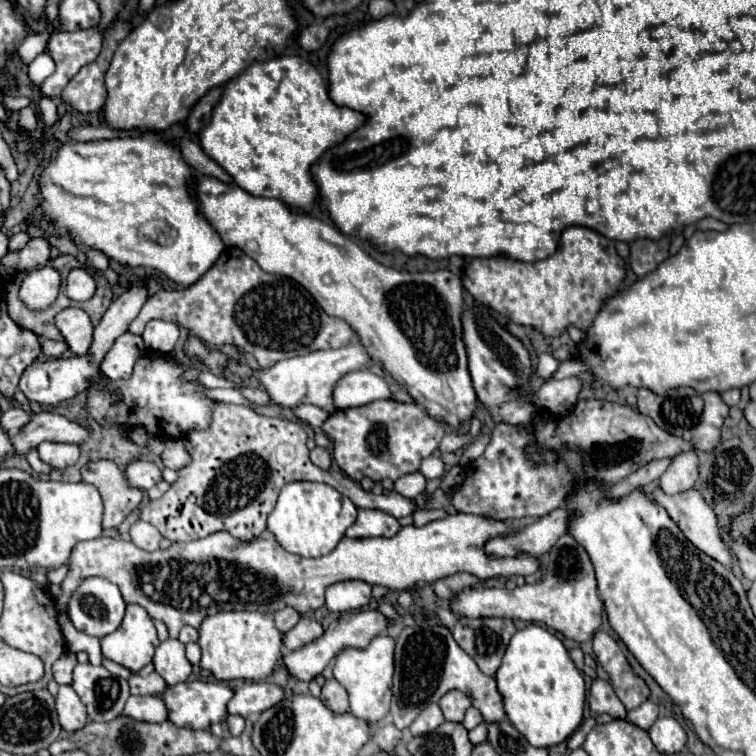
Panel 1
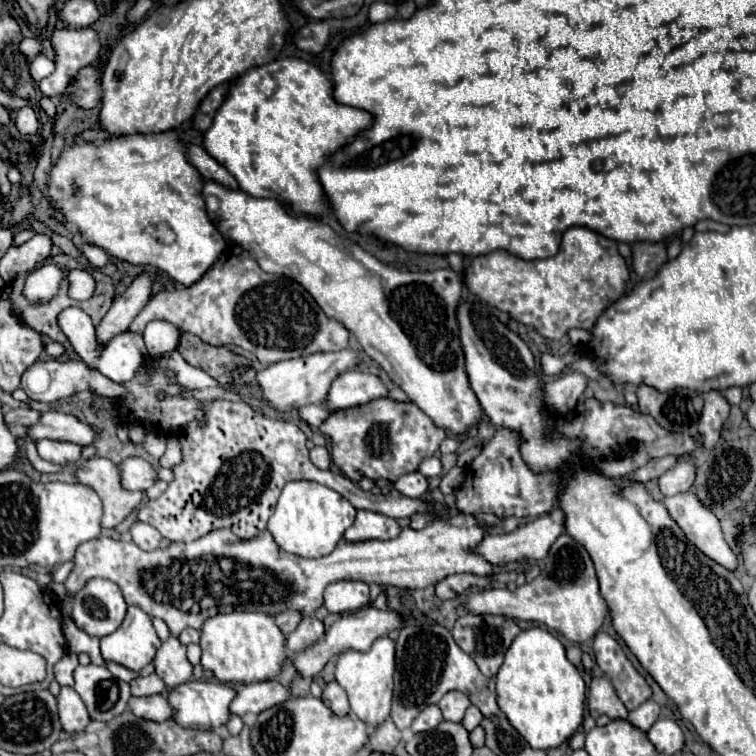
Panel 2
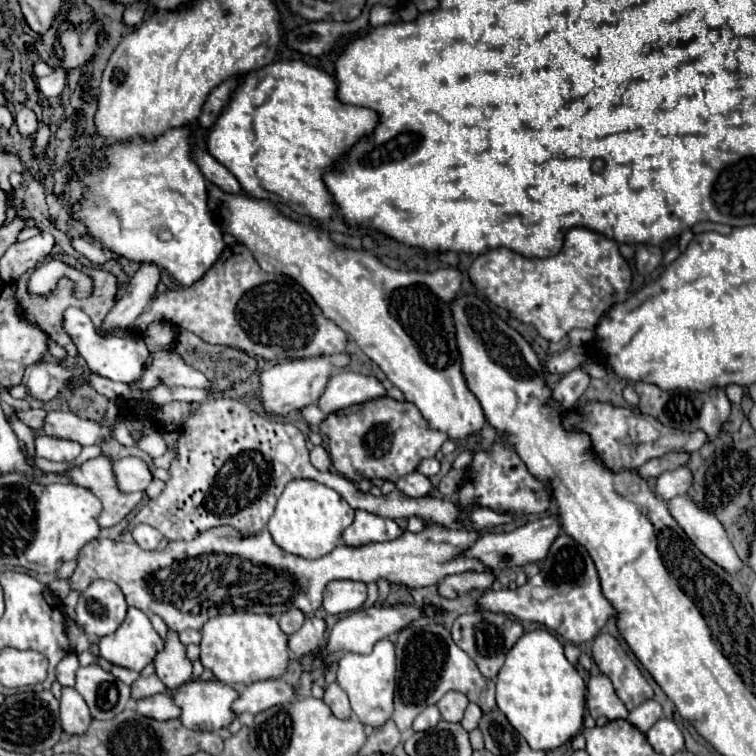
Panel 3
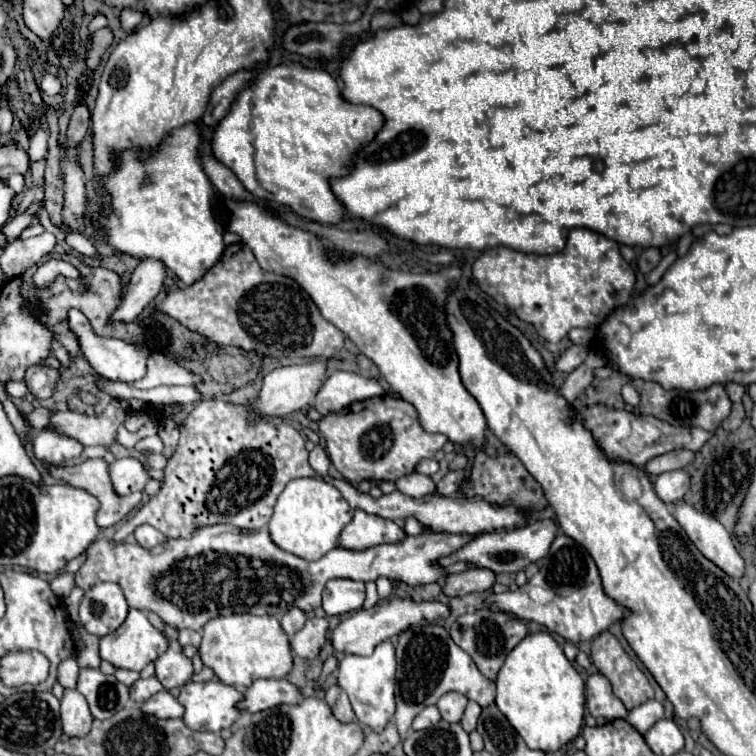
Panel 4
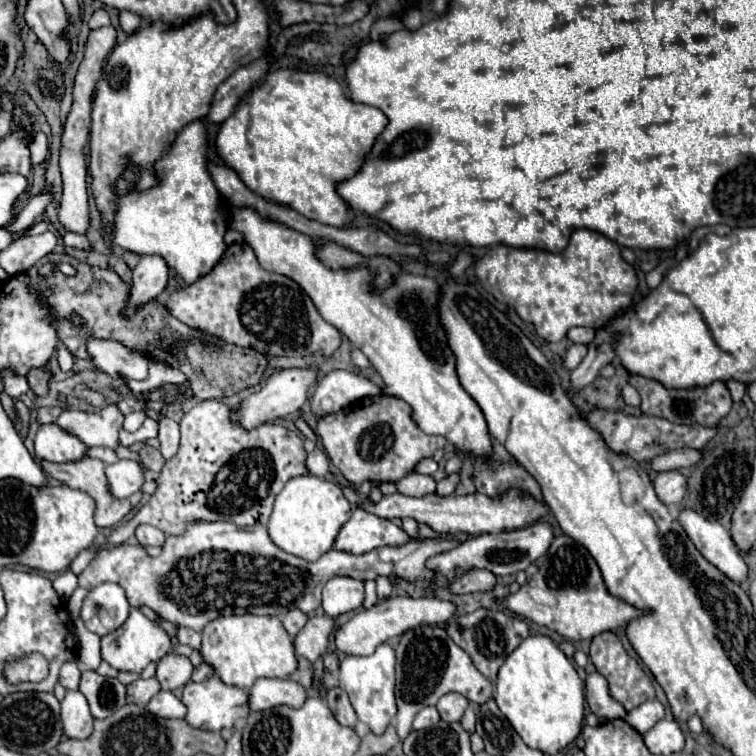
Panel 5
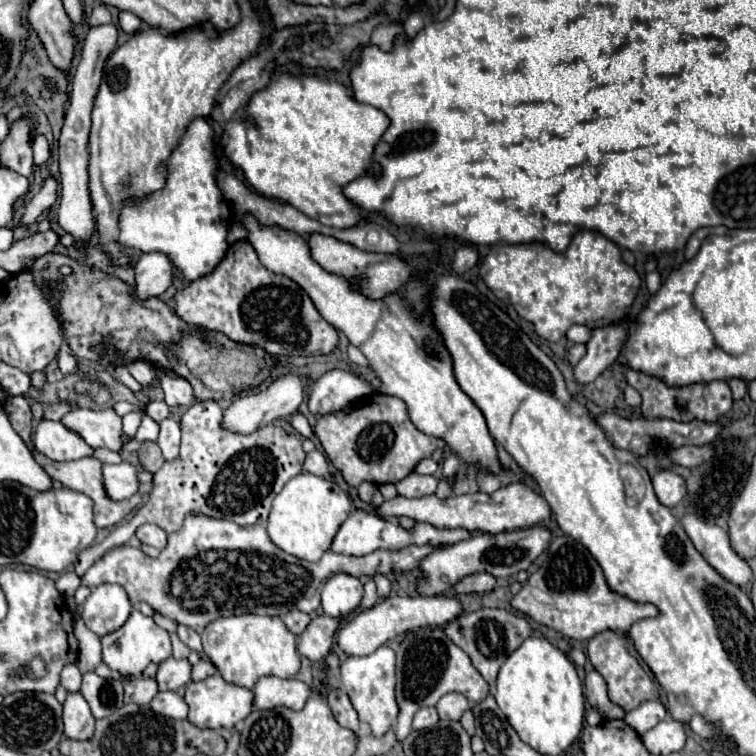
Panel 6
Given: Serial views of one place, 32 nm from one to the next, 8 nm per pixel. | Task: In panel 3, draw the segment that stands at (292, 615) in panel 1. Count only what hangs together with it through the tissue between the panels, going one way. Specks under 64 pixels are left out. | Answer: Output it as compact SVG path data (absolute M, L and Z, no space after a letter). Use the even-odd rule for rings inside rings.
M290 608L284 614L280 614L280 618L278 618L278 624L280 624L282 632L288 634L288 636L292 632L296 632L296 628L300 628L302 622L304 622L304 614L298 608Z

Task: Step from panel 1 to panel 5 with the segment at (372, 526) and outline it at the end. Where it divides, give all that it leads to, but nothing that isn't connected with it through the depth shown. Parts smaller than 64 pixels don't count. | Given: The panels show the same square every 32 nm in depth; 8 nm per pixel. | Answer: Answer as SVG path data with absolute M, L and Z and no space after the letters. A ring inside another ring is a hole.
M356 508L352 518L340 530L334 548L352 554L364 554L378 546L400 546L408 540L410 536L392 520L384 520L364 512L362 508Z

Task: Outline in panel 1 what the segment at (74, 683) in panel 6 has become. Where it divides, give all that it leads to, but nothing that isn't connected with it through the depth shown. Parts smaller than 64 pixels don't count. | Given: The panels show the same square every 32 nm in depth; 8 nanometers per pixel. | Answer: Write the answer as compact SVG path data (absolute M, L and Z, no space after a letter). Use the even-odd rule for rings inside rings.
M66 652L52 664L52 674L58 684L72 684L72 668L76 666L76 654Z

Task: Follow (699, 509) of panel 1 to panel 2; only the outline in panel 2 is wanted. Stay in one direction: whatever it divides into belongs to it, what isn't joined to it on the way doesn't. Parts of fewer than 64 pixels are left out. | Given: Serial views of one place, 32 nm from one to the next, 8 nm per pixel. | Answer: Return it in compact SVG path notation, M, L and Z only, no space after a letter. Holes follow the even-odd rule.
M684 492L684 494L676 494L676 496L658 496L658 500L666 506L668 514L674 518L674 522L684 530L686 538L700 550L704 552L708 558L716 560L718 564L722 564L724 568L728 570L734 570L738 566L738 558L736 554L732 552L732 548L728 546L728 542L724 540L724 534L722 534L722 528L720 528L720 522L718 518L714 516L714 512L704 506L700 502L700 498L694 494L694 492Z

